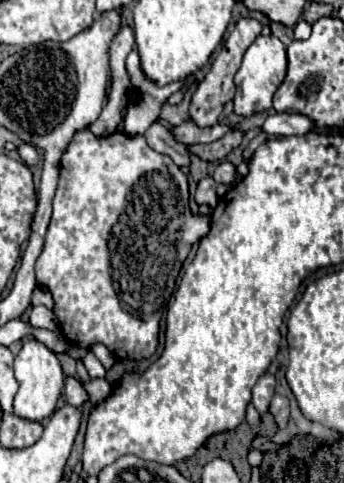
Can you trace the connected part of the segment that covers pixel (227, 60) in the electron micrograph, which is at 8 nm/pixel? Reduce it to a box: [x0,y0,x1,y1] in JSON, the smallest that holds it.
[190,18,262,126]

